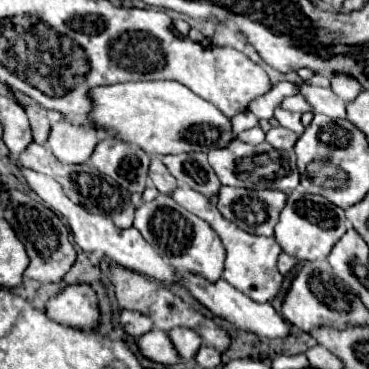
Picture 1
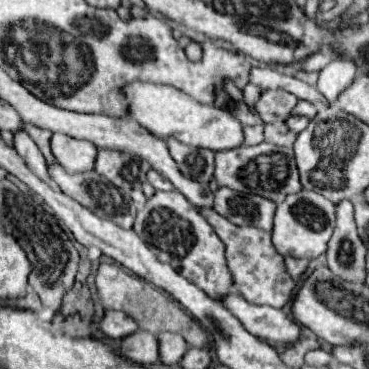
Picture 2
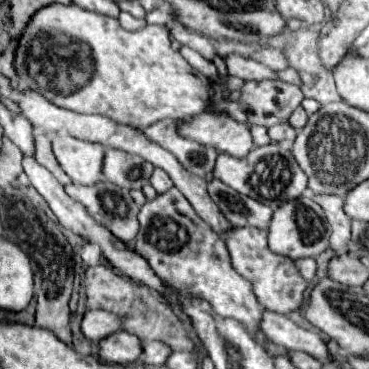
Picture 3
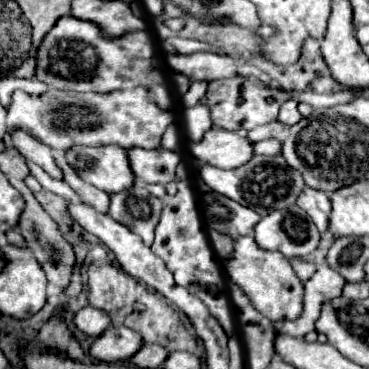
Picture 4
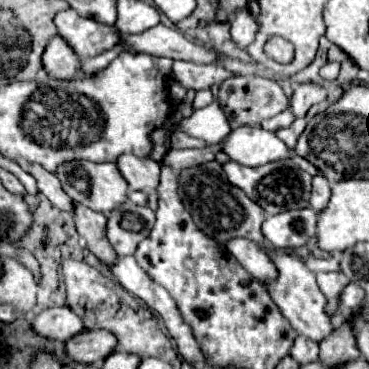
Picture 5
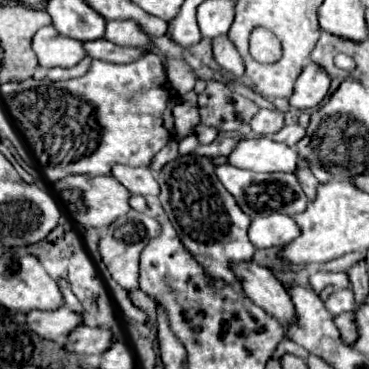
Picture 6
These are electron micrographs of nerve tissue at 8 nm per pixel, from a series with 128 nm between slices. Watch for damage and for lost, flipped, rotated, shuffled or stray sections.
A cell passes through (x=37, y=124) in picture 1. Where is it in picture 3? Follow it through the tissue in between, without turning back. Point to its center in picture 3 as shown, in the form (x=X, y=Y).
(x=43, y=145)

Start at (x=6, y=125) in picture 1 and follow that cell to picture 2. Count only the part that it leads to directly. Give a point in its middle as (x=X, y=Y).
(x=22, y=143)

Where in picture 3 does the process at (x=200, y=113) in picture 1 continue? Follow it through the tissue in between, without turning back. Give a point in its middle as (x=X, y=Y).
(x=215, y=130)

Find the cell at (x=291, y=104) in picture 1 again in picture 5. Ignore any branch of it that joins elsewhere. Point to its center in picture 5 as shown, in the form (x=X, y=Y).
(x=247, y=99)

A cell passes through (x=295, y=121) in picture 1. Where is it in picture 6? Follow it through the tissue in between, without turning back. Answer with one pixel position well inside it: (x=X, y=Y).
(x=311, y=88)

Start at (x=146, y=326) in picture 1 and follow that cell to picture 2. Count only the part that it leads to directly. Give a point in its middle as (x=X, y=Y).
(x=117, y=325)

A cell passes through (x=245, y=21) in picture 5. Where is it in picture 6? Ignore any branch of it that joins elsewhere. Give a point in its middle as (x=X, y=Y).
(x=226, y=52)

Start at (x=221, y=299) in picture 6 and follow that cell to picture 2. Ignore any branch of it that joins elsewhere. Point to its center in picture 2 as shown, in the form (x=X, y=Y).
(x=172, y=228)

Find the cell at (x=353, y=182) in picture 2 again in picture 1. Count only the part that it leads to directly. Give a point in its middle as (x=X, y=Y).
(x=334, y=160)

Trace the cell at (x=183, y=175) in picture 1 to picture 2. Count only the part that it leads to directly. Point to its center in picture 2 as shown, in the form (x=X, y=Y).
(x=198, y=164)

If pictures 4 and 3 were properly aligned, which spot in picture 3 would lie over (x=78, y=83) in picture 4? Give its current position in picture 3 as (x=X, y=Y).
(x=68, y=86)

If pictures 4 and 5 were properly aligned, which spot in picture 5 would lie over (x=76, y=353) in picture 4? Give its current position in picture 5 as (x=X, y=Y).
(x=67, y=356)

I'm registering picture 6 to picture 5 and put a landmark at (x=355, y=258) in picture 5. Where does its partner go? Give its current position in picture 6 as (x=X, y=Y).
(x=350, y=260)

